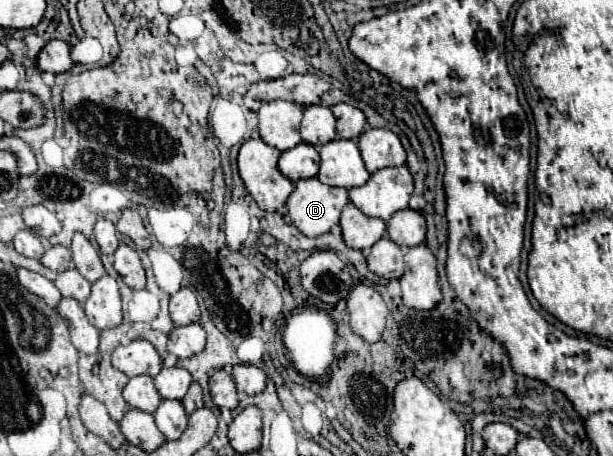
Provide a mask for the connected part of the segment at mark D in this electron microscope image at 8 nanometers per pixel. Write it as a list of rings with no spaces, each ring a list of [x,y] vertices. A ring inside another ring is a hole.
[[[306,178],[296,182],[296,190],[290,194],[286,206],[292,224],[308,238],[316,238],[340,222],[346,204],[346,188],[334,188],[322,184],[318,178]]]

